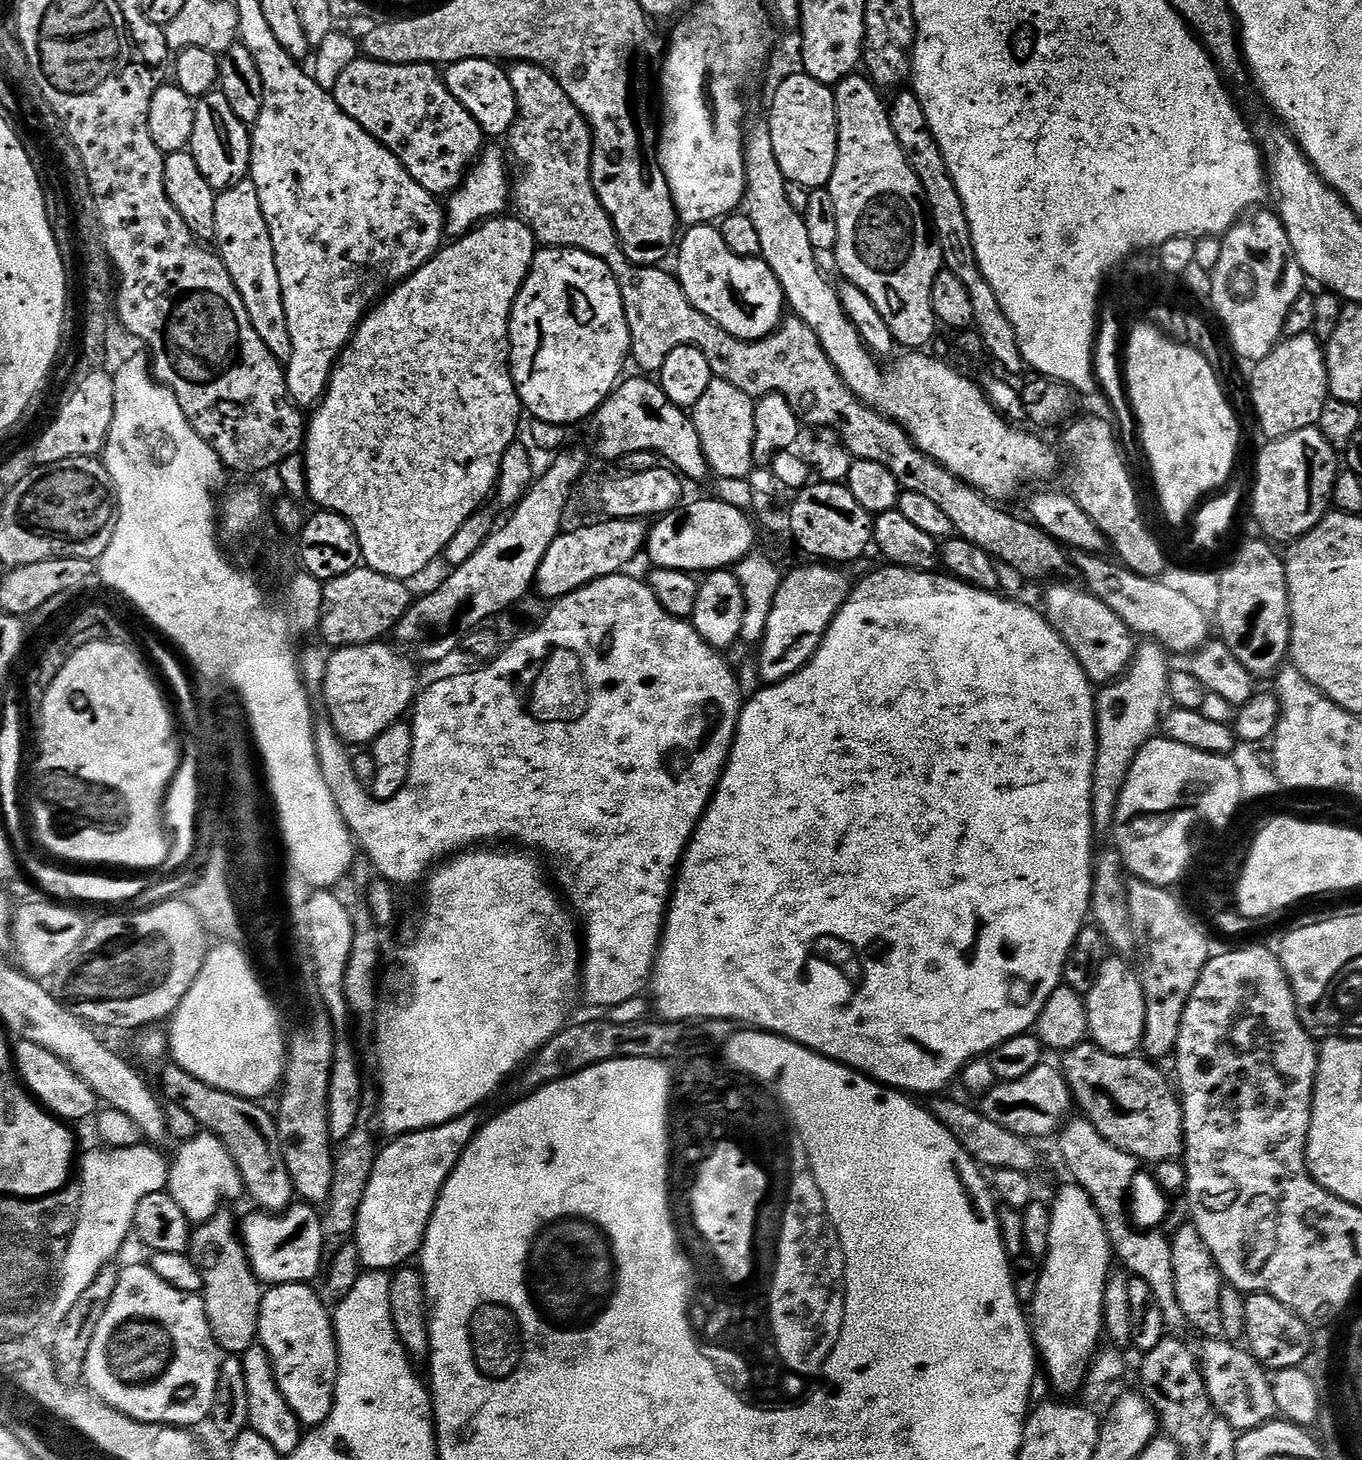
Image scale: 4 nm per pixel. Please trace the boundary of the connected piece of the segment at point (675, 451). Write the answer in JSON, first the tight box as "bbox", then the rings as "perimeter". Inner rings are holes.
{"bbox":[594,374,709,481],"perimeter":[[[644,374],[635,375],[621,379],[603,406],[594,413],[597,454],[604,460],[619,462],[626,454],[650,450],[657,452],[661,461],[671,465],[685,481],[709,478],[706,454],[691,415],[670,402],[655,379]]]}

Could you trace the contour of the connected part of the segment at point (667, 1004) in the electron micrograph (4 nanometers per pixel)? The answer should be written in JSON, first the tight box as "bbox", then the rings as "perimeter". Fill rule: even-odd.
{"bbox":[651,566,1096,1094],"perimeter":[[[883,566],[872,572],[860,585],[853,587],[848,601],[838,610],[834,622],[828,627],[823,642],[812,655],[805,668],[799,668],[793,676],[781,684],[761,687],[761,692],[740,710],[740,724],[736,728],[736,740],[728,756],[728,765],[720,775],[716,793],[708,801],[704,819],[696,827],[696,833],[688,842],[684,859],[680,861],[672,899],[668,905],[668,915],[664,922],[664,934],[660,938],[660,950],[656,954],[656,965],[652,967],[651,1003],[659,1019],[665,1022],[685,1022],[684,1020],[737,1020],[740,1026],[751,1026],[756,1030],[771,1032],[801,1044],[803,1048],[837,1060],[847,1068],[855,1068],[889,1088],[905,1094],[932,1092],[940,1094],[951,1080],[955,1081],[966,1065],[974,1059],[991,1054],[1000,1044],[1015,1036],[1031,1033],[1036,1027],[1036,1019],[1046,1006],[1046,998],[1061,987],[1064,978],[1066,958],[1074,946],[1074,938],[1086,926],[1092,903],[1092,879],[1094,849],[1092,850],[1092,779],[1096,761],[1096,696],[1094,685],[1082,670],[1078,658],[1066,646],[1059,632],[1052,629],[1043,611],[1027,608],[1016,600],[1007,600],[996,592],[987,592],[957,580],[947,574],[935,572],[915,572],[913,568]]]}

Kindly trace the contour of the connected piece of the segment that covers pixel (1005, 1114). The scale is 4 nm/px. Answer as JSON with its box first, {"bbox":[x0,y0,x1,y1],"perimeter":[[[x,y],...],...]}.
{"bbox":[979,1062,1074,1142],"perimeter":[[[1041,1062],[1034,1066],[1034,1070],[1026,1074],[1026,1078],[996,1083],[988,1095],[979,1097],[980,1113],[990,1118],[990,1122],[1010,1130],[1010,1134],[1018,1134],[1032,1142],[1037,1142],[1036,1140],[1042,1139],[1043,1136],[1055,1137],[1069,1119],[1068,1111],[1073,1111],[1074,1101],[1063,1071],[1057,1065],[1055,1068],[1048,1063]]]}

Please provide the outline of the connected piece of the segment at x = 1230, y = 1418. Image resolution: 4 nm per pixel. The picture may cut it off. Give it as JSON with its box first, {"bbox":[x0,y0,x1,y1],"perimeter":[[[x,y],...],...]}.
{"bbox":[1199,1338,1277,1434],"perimeter":[[[1204,1338],[1199,1342],[1200,1369],[1204,1375],[1206,1390],[1210,1394],[1210,1402],[1219,1419],[1230,1422],[1230,1426],[1237,1434],[1249,1432],[1277,1419],[1274,1390],[1269,1373],[1263,1364],[1256,1361],[1247,1347],[1227,1338]]]}

